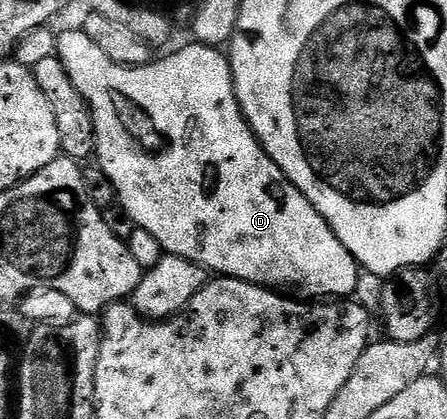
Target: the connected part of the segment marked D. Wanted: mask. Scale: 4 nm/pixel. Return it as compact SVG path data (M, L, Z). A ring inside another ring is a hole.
M78 29L75 30L67 30L64 34L58 35L57 56L65 72L69 72L69 80L73 80L73 88L77 88L77 92L91 110L91 119L95 129L94 157L98 165L103 167L105 176L109 176L113 184L118 205L122 206L138 229L149 232L153 240L163 245L166 253L196 262L198 266L202 266L204 270L215 276L236 278L268 288L299 286L300 292L303 293L300 295L310 296L315 300L343 300L356 293L361 273L359 263L337 240L337 236L329 228L321 212L317 212L317 208L309 204L307 197L288 180L285 172L281 172L281 168L277 168L273 159L264 152L262 144L259 143L259 137L252 132L246 116L243 115L243 109L239 107L231 75L231 64L228 55L222 49L202 44L190 44L191 46L169 55L168 58L156 57L146 66L122 66L120 62L109 60L109 56L105 56L105 52L101 52L101 48L93 40L89 40L87 34Z

